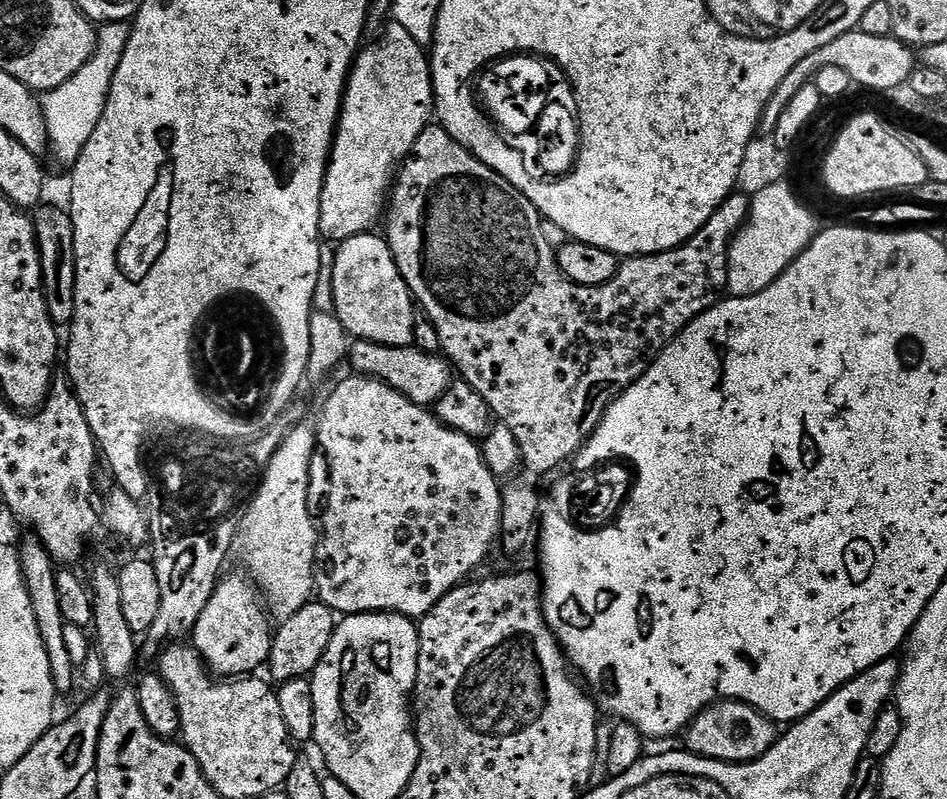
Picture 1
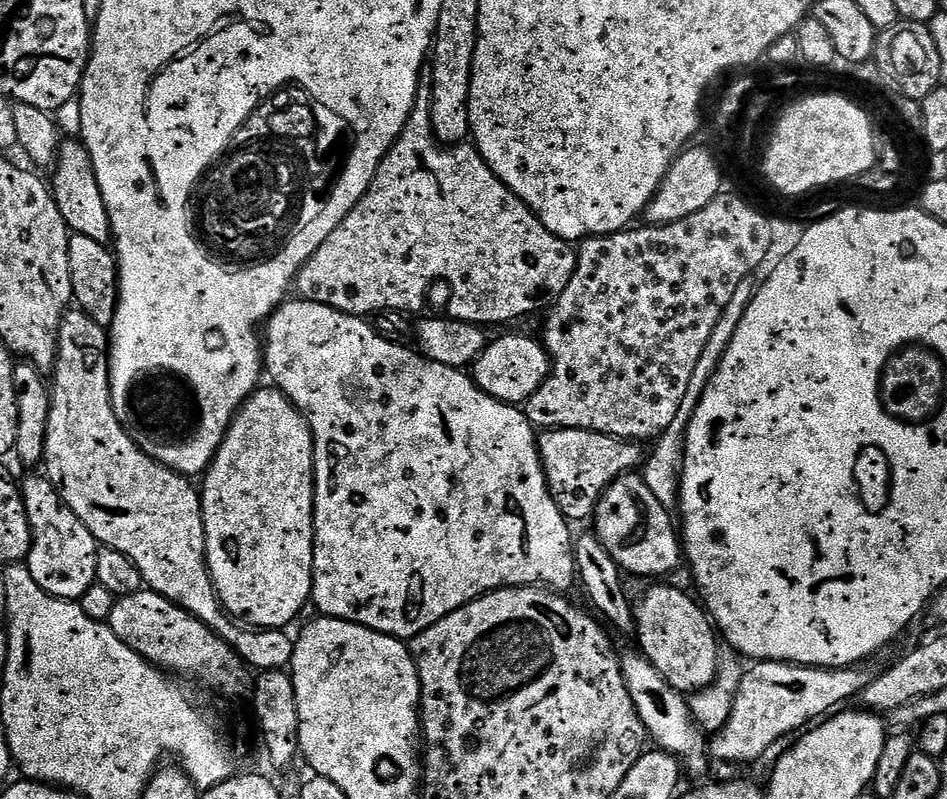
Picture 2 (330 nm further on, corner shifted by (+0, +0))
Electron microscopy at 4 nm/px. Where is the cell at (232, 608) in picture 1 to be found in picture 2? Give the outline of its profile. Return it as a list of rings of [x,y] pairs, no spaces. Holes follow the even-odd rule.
[[[264,386],[253,392],[228,427],[218,454],[203,477],[202,487],[208,572],[220,605],[233,621],[254,628],[284,630],[304,607],[309,607],[316,541],[313,466],[312,431],[303,414],[275,387]]]

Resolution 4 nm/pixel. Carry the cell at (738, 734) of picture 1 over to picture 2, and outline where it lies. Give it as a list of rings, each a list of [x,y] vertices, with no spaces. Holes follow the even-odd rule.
[[[666,582],[653,583],[656,585],[641,598],[640,604],[638,600],[635,605],[635,639],[640,640],[639,651],[644,659],[652,663],[654,670],[658,670],[658,674],[662,674],[662,678],[666,678],[674,690],[695,694],[716,681],[722,655],[718,632],[711,616],[695,599],[692,601],[680,588],[671,588],[662,583]]]

